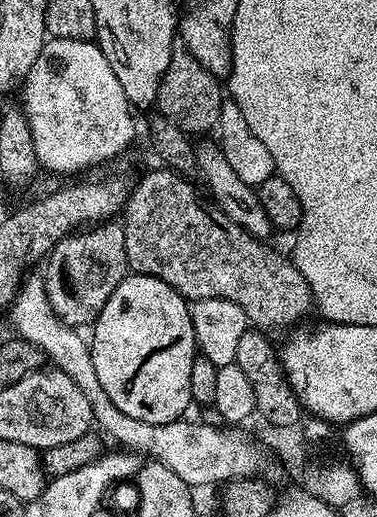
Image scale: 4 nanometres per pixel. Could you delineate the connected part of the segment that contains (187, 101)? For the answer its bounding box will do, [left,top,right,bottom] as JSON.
[157,49,225,136]

